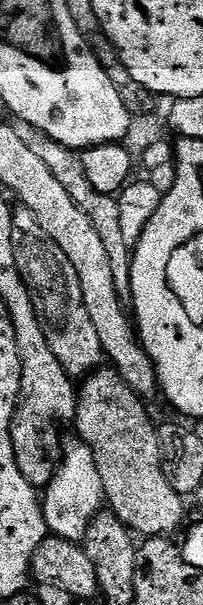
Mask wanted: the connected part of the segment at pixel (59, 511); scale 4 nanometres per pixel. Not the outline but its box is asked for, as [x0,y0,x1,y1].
[42,437,105,541]

